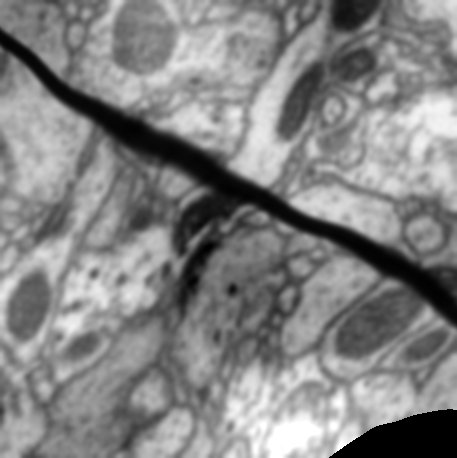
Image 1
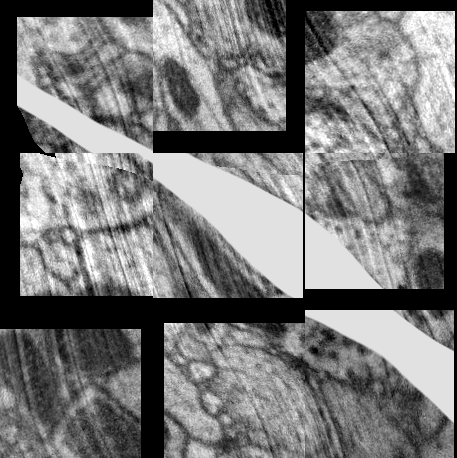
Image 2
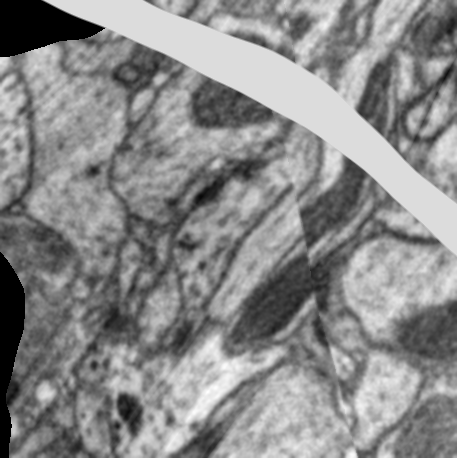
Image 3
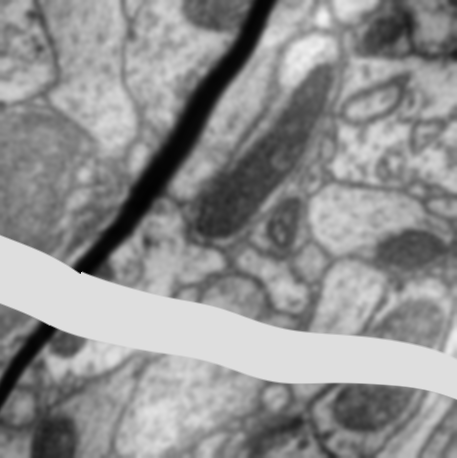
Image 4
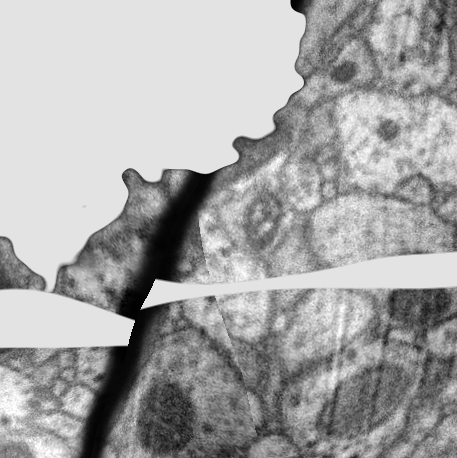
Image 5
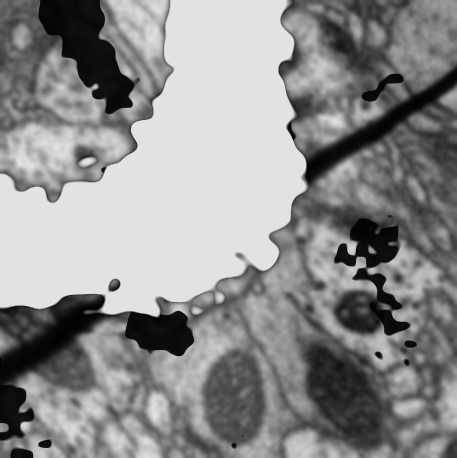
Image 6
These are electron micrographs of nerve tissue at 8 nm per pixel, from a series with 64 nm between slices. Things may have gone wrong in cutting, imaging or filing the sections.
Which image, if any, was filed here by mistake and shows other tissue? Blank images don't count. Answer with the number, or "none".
none

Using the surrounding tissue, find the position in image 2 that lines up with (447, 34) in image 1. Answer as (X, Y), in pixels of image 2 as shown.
(45, 69)

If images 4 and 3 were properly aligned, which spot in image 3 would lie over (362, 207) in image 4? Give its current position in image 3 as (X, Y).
(413, 268)

